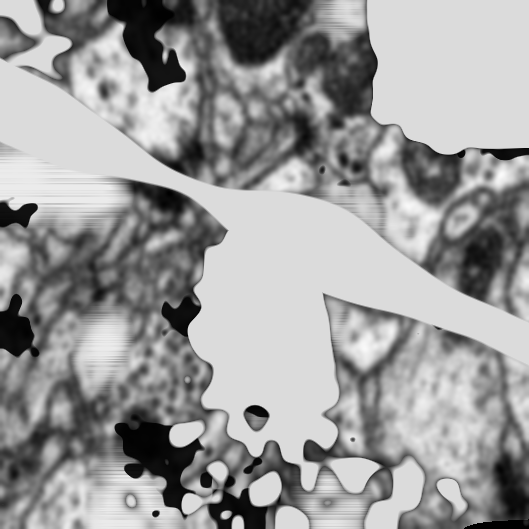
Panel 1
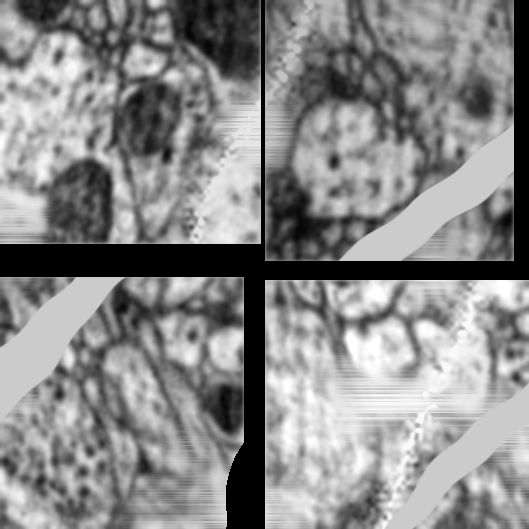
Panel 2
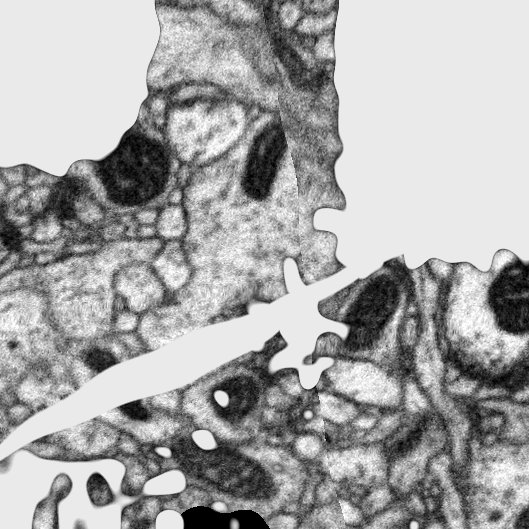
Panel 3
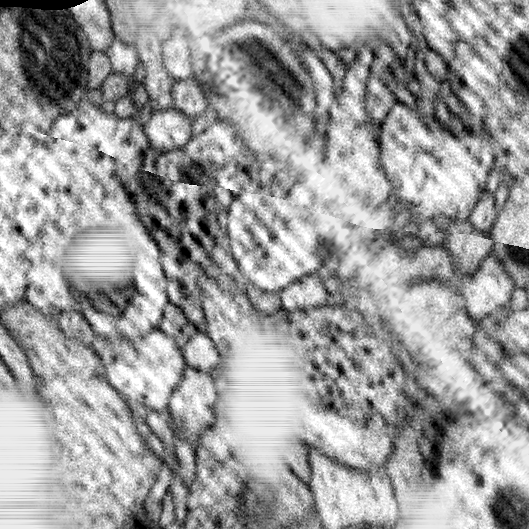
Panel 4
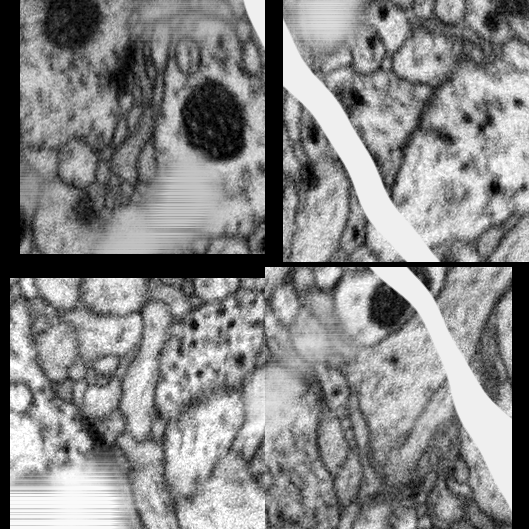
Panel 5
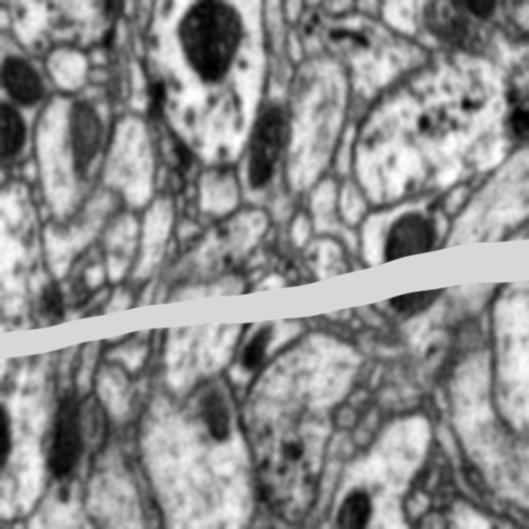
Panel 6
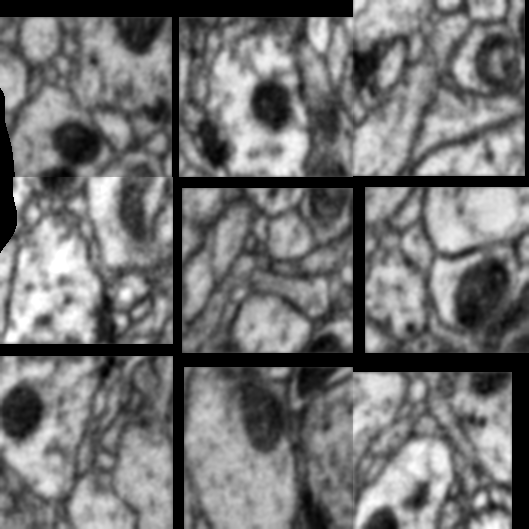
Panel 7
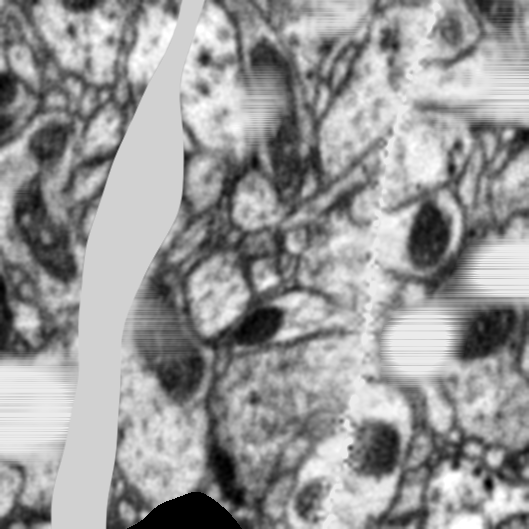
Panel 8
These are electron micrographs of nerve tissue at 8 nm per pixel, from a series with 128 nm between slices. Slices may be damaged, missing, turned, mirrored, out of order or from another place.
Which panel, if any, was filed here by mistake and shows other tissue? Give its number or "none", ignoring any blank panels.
3

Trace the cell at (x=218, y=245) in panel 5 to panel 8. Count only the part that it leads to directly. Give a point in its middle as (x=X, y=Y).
(x=255, y=204)

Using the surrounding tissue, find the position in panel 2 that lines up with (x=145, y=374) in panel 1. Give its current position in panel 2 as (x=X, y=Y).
(x=82, y=443)

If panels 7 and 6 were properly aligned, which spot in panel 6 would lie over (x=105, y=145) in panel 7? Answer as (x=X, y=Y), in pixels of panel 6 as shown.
(x=55, y=79)

